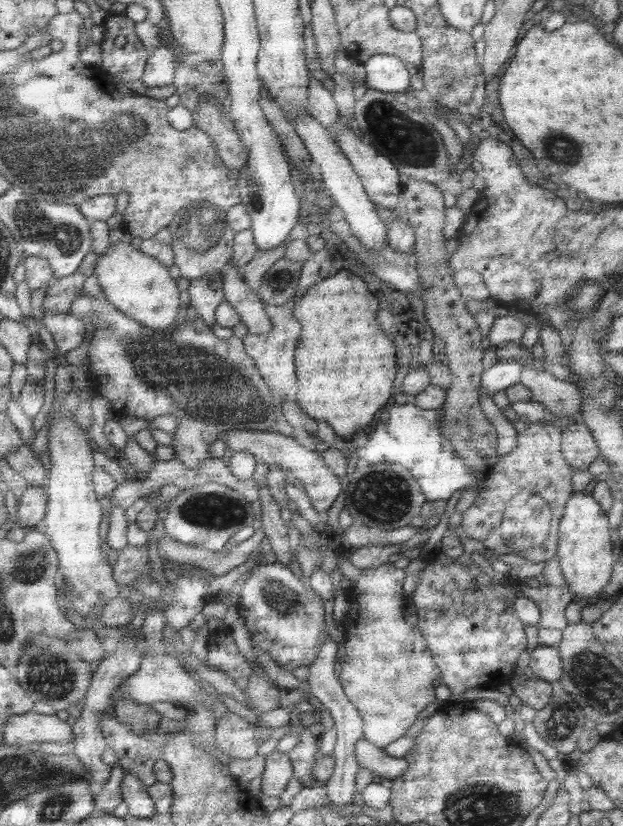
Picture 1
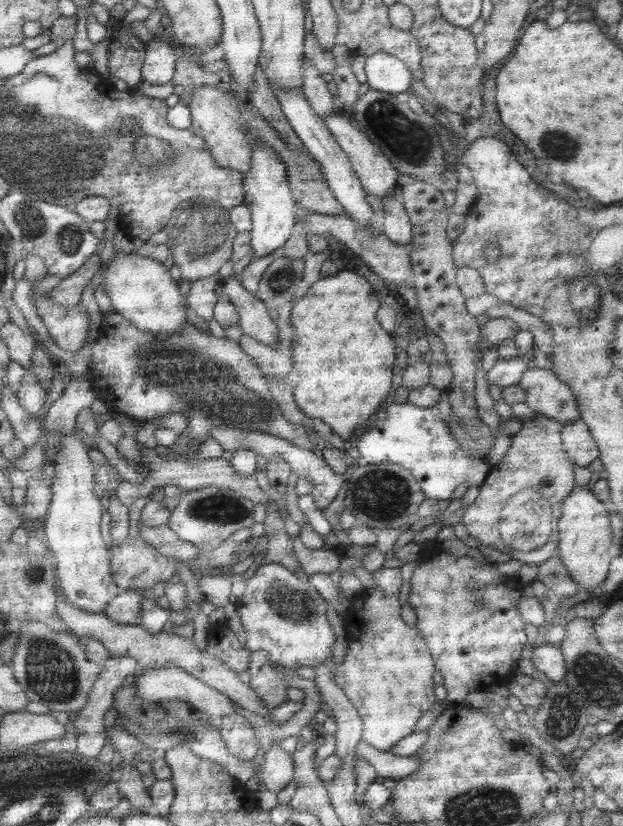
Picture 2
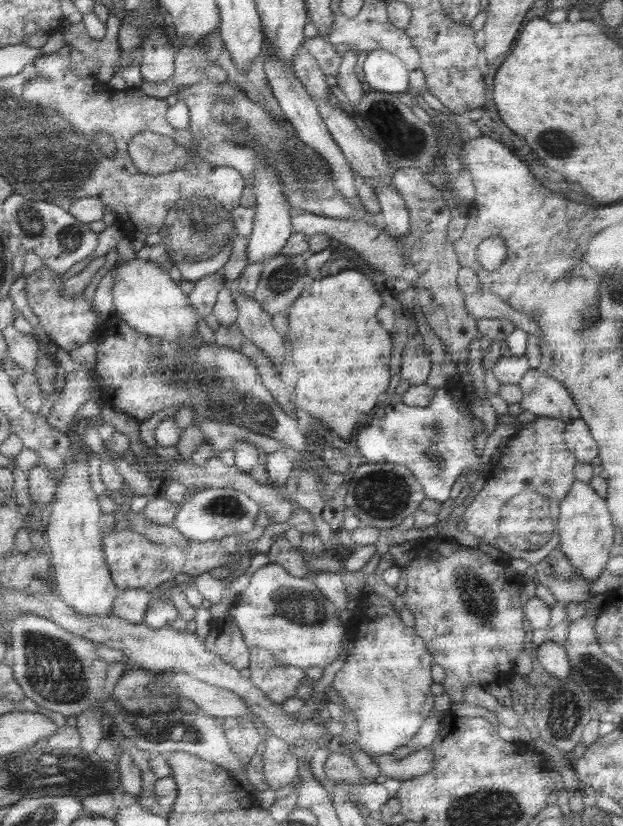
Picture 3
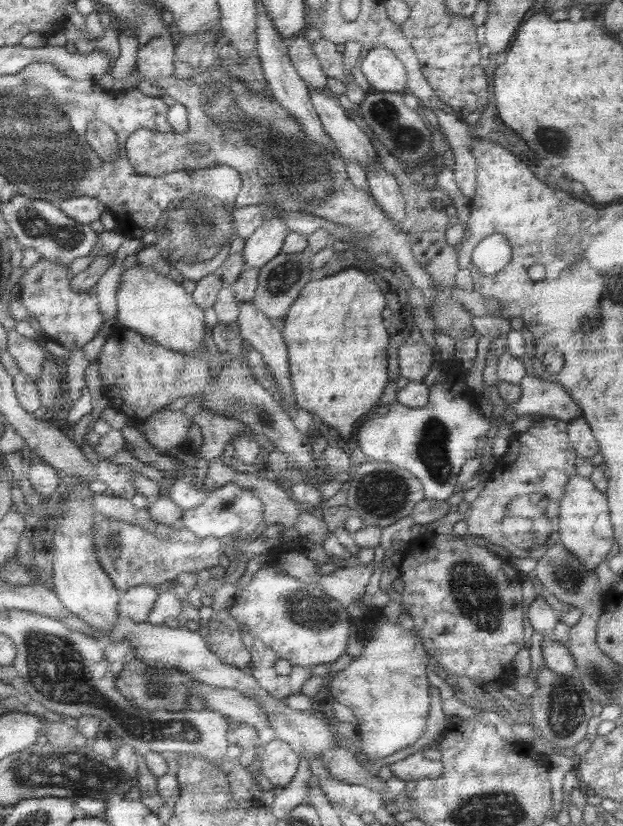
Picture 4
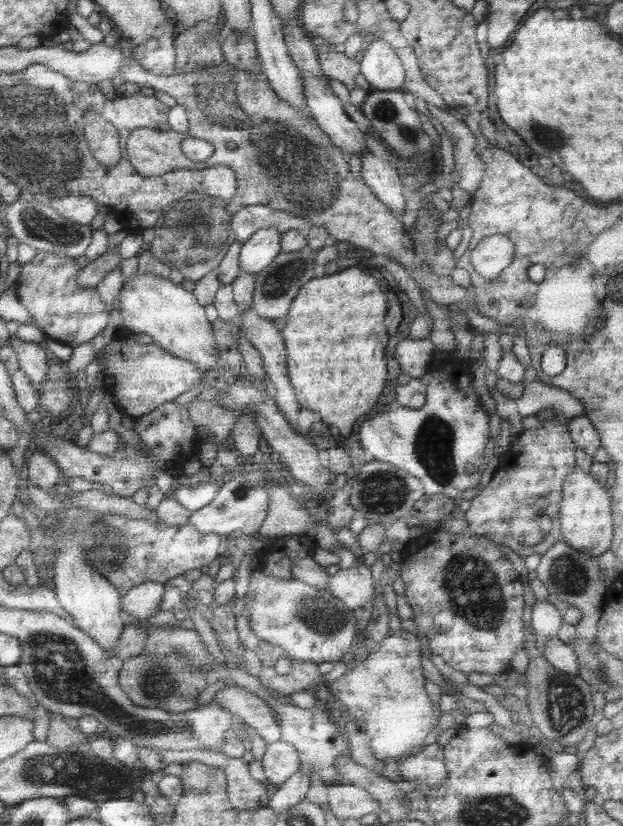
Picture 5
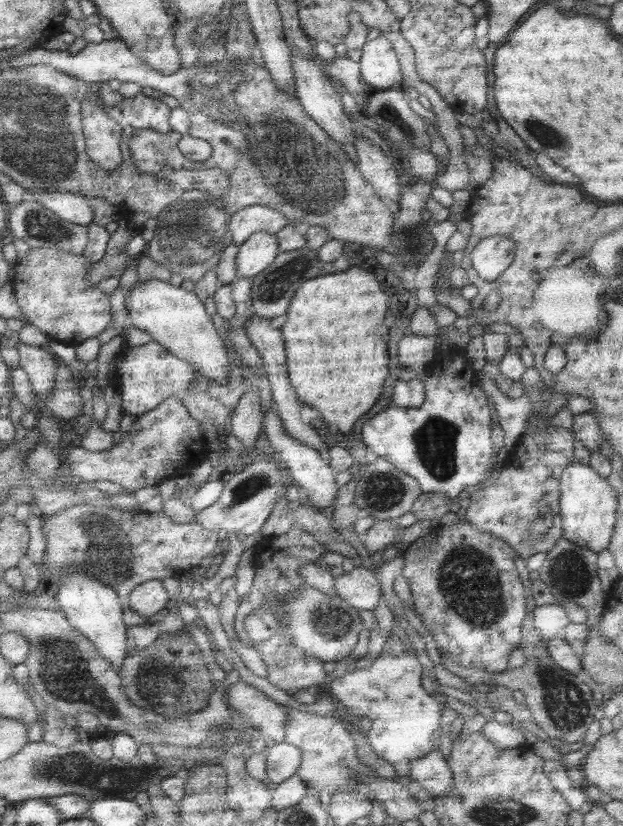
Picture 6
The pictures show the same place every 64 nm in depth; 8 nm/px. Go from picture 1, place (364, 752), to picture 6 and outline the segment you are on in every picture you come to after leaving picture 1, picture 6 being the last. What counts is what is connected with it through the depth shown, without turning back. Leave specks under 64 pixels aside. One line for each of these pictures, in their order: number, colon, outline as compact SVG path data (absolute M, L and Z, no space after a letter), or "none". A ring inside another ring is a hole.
2: M359 742L357 744L357 756L365 758L365 762L369 762L377 774L377 778L383 780L393 780L399 782L405 776L411 776L415 770L419 770L421 760L417 756L395 756L391 752L379 752L369 748L367 744Z
3: M421 748L401 760L393 760L391 754L383 754L383 756L373 758L373 762L379 766L381 776L393 778L397 782L405 782L405 780L423 776L423 774L431 772L435 766L435 758L429 752L429 748Z
4: M431 740L429 746L421 748L415 754L409 754L403 760L397 760L395 764L391 764L391 772L393 778L403 780L403 782L419 782L419 780L437 780L443 772L441 766L441 756L439 756L439 748L437 748L437 740Z
5: M429 744L415 756L405 758L401 764L397 764L397 770L403 782L411 782L417 788L439 788L447 778L443 748Z
6: M439 748L431 750L429 754L413 760L409 764L409 778L413 784L419 784L433 798L447 796L453 784L453 774L443 760Z

